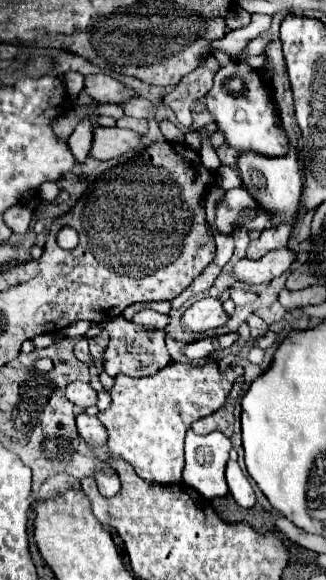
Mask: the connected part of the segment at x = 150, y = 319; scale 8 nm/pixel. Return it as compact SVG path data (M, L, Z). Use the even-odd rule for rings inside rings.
M141 310L137 312L137 316L133 316L129 320L131 324L139 324L145 326L145 330L153 330L153 328L163 328L167 324L167 318L163 314L157 314L153 310Z

